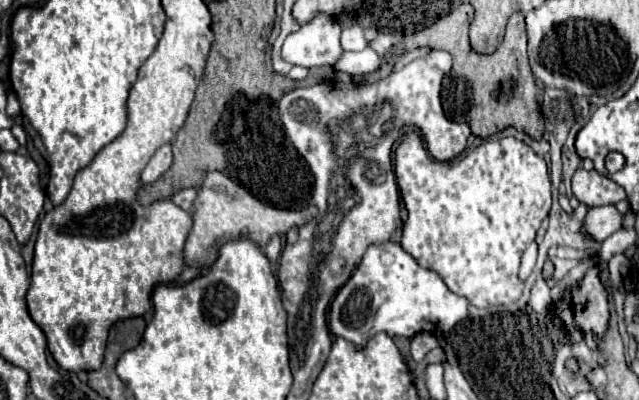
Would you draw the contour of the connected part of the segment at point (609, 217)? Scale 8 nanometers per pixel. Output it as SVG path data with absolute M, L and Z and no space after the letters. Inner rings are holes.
M613 204L601 206L601 208L591 208L585 218L585 232L589 236L593 236L595 240L603 242L607 236L621 230L621 218L623 218L623 214L619 214Z

